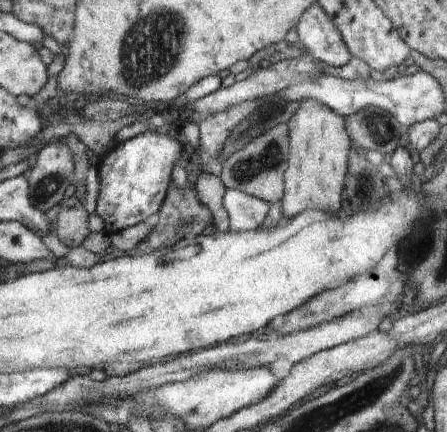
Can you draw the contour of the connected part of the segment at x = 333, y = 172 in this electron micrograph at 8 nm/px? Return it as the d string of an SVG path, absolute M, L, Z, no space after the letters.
M305 99L299 102L299 109L287 124L290 156L287 169L283 173L283 221L309 209L321 209L329 215L335 215L341 209L343 201L341 193L347 177L350 150L350 137L346 131L344 117L315 99Z

